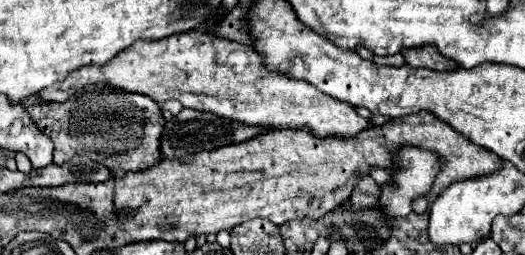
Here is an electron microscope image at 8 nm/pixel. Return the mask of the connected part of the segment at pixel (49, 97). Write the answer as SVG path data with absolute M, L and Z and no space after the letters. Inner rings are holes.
M185 31L173 35L173 39L153 41L137 41L133 47L127 47L111 59L105 67L81 67L69 75L69 79L55 83L49 91L43 91L41 97L45 101L61 103L69 99L73 93L83 89L87 83L105 81L111 87L125 89L129 93L141 93L151 97L157 103L175 99L183 107L209 111L219 117L227 117L231 121L239 121L245 125L261 125L261 127L305 127L313 135L341 135L353 137L367 127L367 119L359 117L355 109L337 101L307 81L291 79L281 71L269 71L265 67L263 57L249 45L219 39L211 33L201 31ZM231 51L245 51L249 57L249 65L243 73L235 73L227 65L227 55Z

